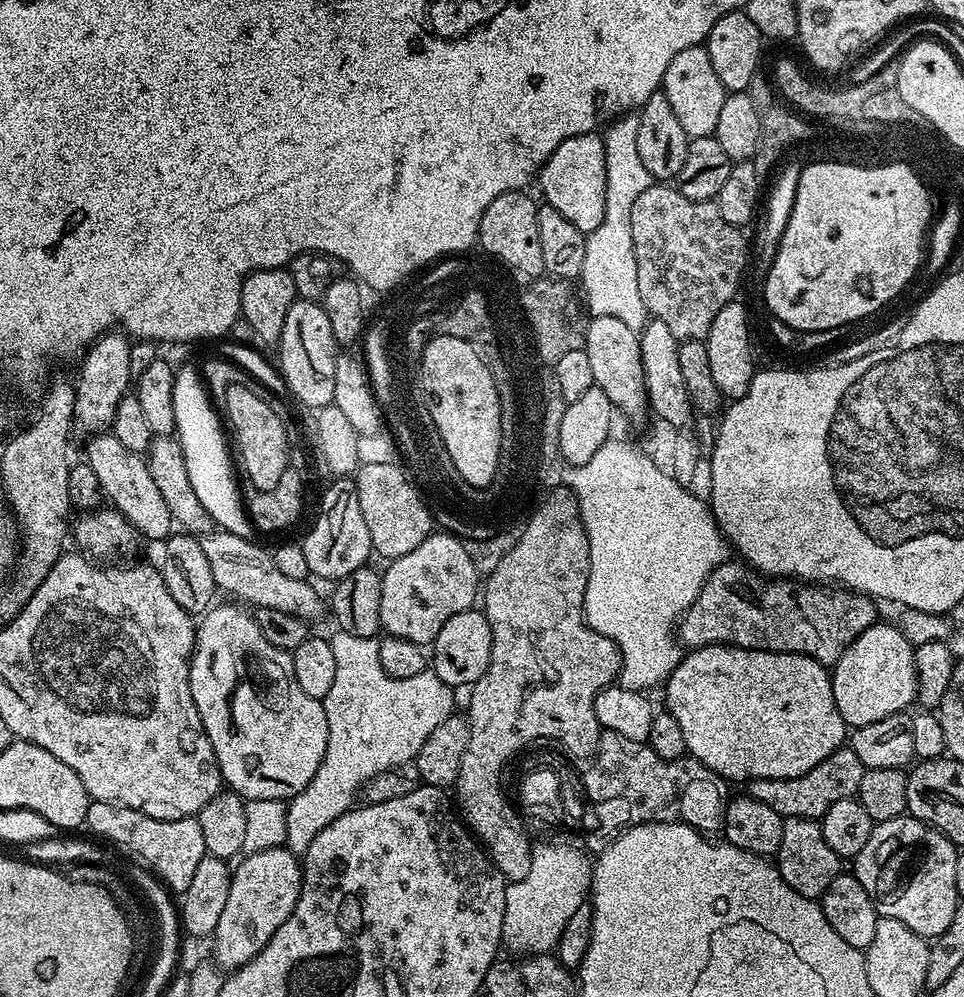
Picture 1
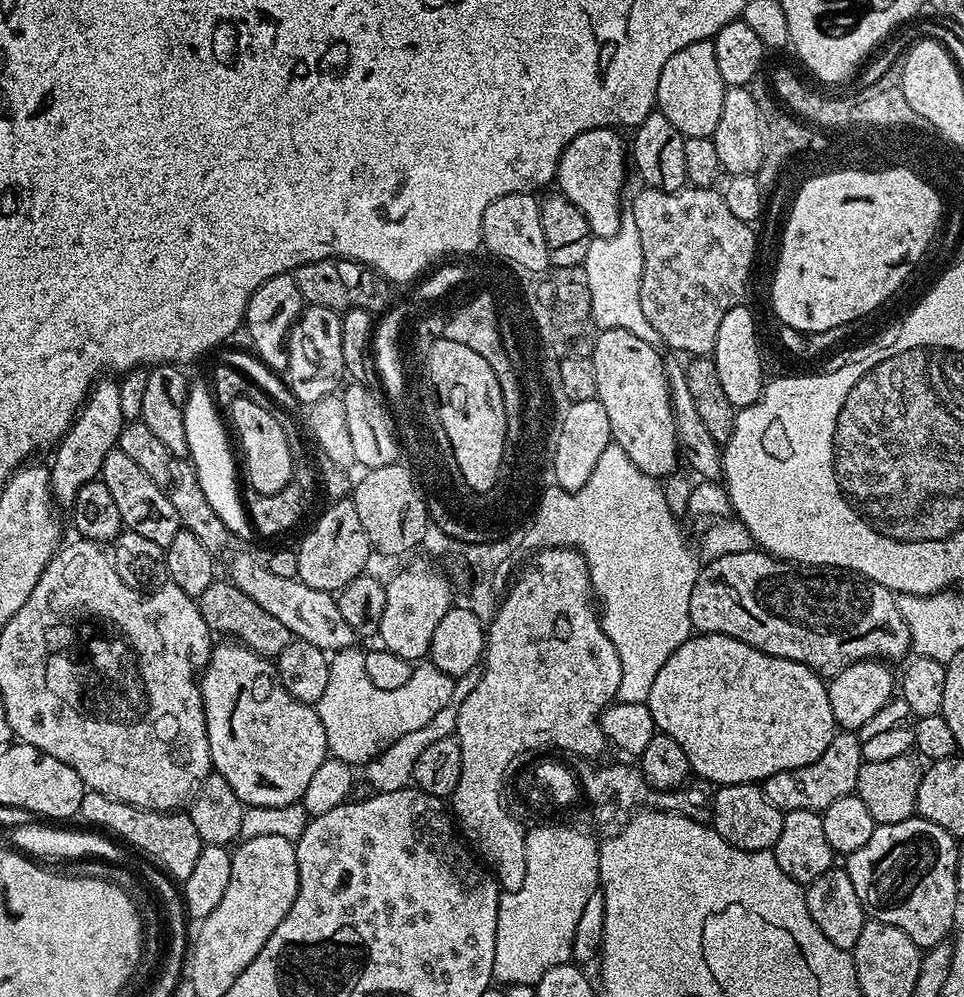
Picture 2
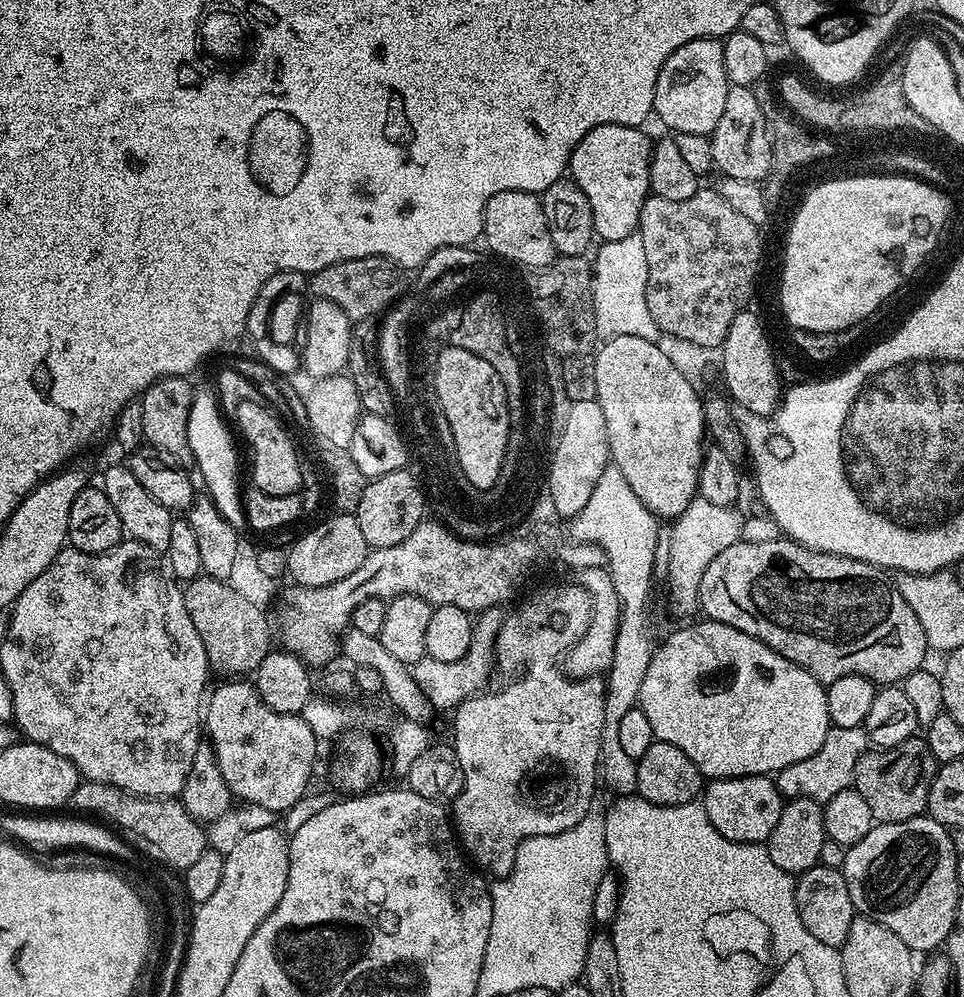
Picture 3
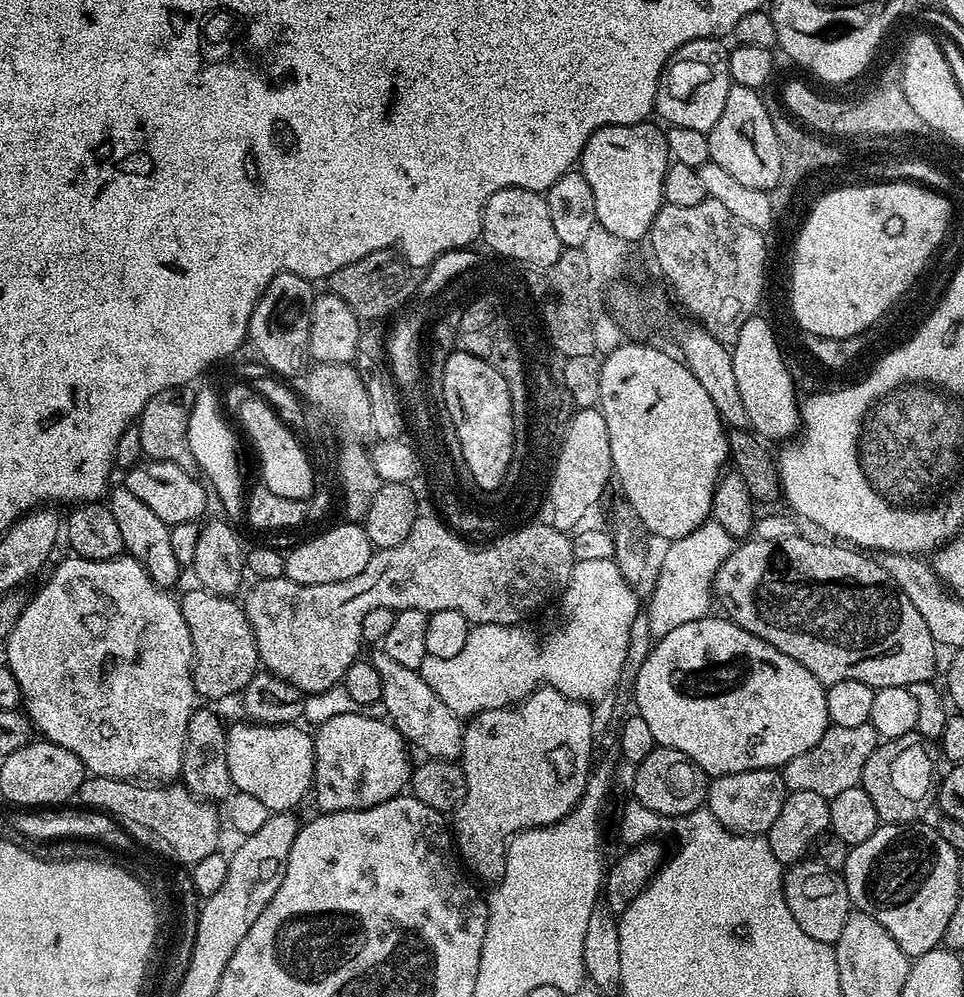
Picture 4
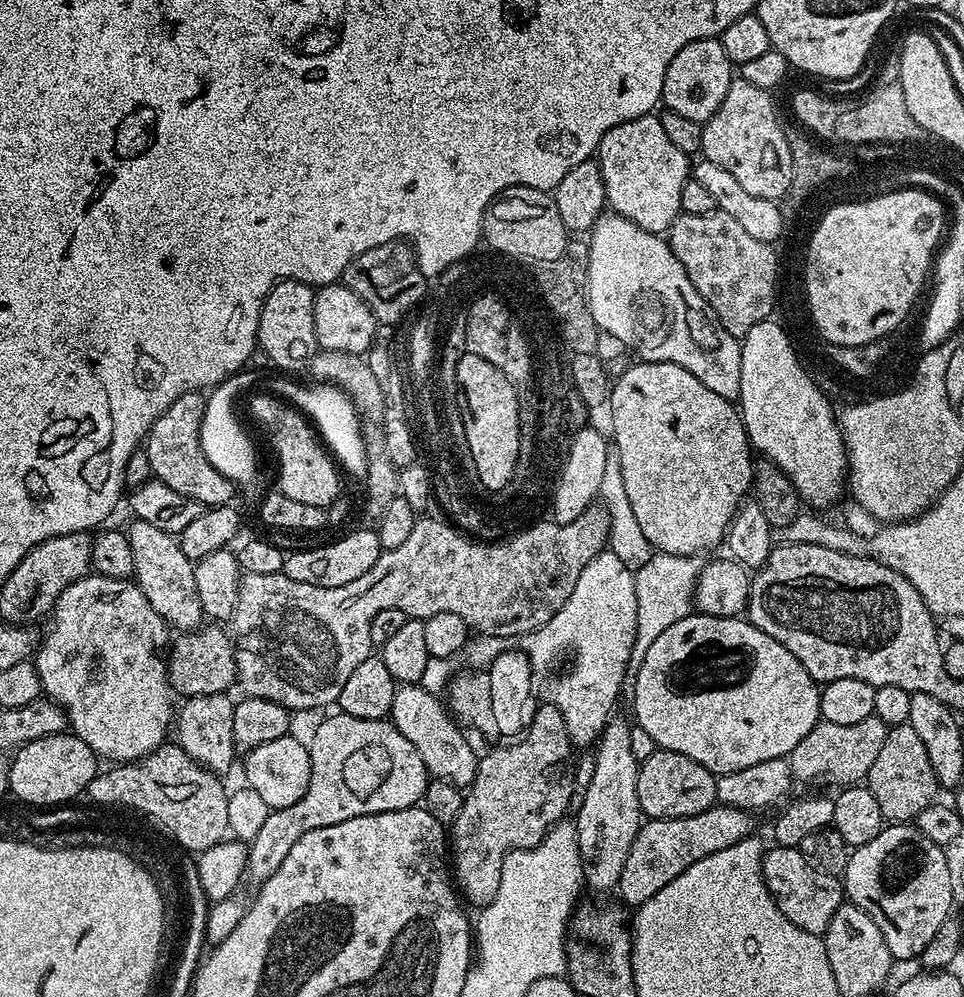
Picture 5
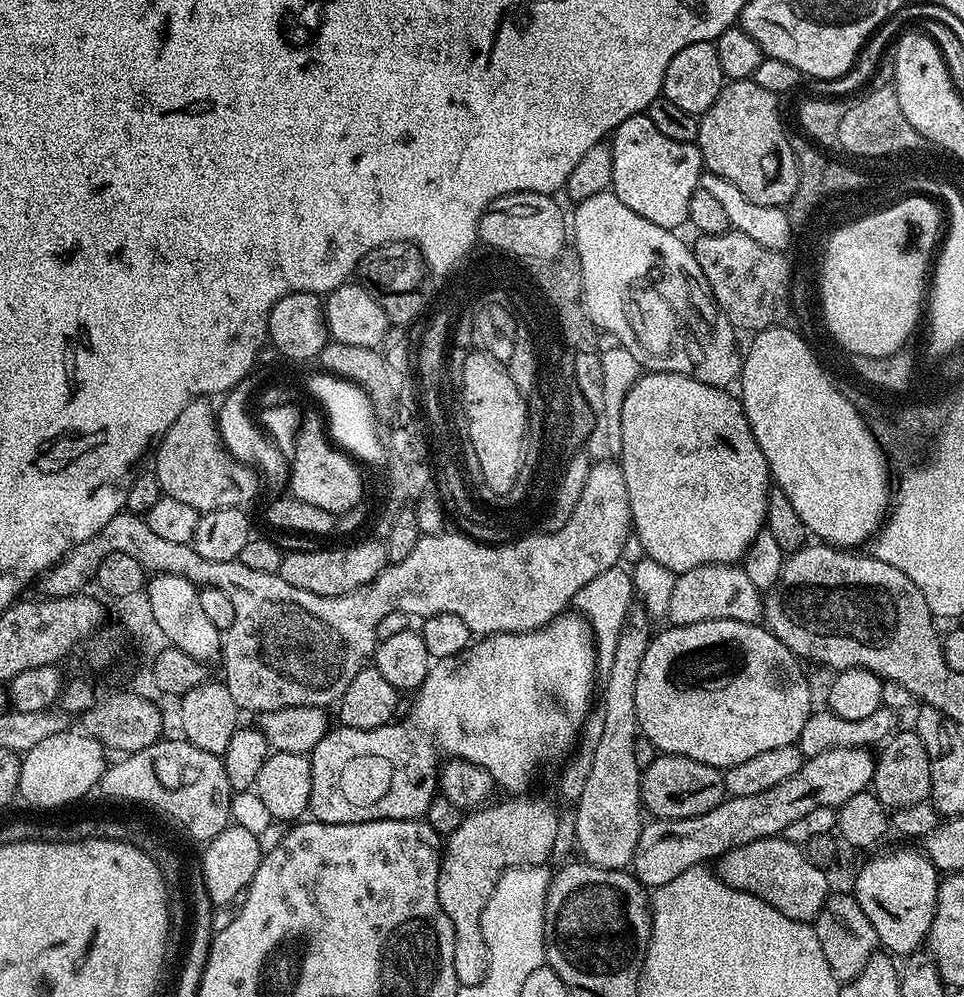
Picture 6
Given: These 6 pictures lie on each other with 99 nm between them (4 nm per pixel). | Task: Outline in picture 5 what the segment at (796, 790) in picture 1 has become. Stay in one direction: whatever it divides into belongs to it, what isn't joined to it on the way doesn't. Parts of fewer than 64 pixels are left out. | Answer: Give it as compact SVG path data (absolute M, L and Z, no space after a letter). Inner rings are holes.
M875 715L862 718L855 726L838 726L835 722L821 720L786 759L797 781L812 780L823 772L837 772L841 785L852 786L867 777L870 766L874 766L874 758L878 758L878 750L882 750L882 742L886 742L888 730L889 725Z

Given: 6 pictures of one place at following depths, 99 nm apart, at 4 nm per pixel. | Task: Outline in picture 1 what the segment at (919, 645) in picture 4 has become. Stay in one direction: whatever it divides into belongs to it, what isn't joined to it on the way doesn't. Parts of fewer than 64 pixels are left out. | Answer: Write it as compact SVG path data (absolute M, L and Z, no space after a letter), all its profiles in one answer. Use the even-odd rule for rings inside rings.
M743 562L720 564L700 587L694 602L678 621L678 640L685 649L704 648L707 644L730 644L767 652L797 652L825 666L835 665L858 634L877 623L873 597L843 586L821 586L816 582L797 582L792 578L765 578Z

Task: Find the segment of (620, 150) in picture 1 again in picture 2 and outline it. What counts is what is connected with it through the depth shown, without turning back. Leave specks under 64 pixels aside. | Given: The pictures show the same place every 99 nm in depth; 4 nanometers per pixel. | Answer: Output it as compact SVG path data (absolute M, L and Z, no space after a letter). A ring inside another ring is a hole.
M625 215L621 219L620 229L613 236L597 236L589 240L582 267L588 279L592 320L597 329L630 330L630 334L634 334L634 338L642 338L642 342L661 343L658 330L654 330L646 314L642 314L642 246L632 215Z

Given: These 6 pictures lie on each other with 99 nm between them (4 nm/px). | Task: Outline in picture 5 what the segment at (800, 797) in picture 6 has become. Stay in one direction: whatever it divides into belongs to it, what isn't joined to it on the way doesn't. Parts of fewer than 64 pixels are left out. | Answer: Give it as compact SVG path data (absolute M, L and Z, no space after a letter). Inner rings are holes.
M717 803L702 810L702 814L644 822L630 847L616 887L624 895L623 903L631 906L645 904L651 896L658 894L658 890L662 890L662 886L674 882L674 878L678 878L686 866L694 866L698 858L706 858L706 854L718 854L718 850L726 850L726 846L734 846L753 835L757 829L752 816L755 815L747 808L731 808Z

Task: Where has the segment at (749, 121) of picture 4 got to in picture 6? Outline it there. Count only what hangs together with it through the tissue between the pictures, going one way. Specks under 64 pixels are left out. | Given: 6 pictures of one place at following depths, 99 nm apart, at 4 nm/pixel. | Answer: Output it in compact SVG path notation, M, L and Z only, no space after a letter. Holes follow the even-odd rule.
M734 80L725 83L718 94L714 106L699 117L700 129L695 143L700 149L700 157L704 159L704 168L716 176L726 178L738 186L750 202L762 206L786 206L798 187L799 166L795 162L794 152L790 150L781 135L780 124L777 124L776 109L779 108L777 95L762 90L753 80Z

